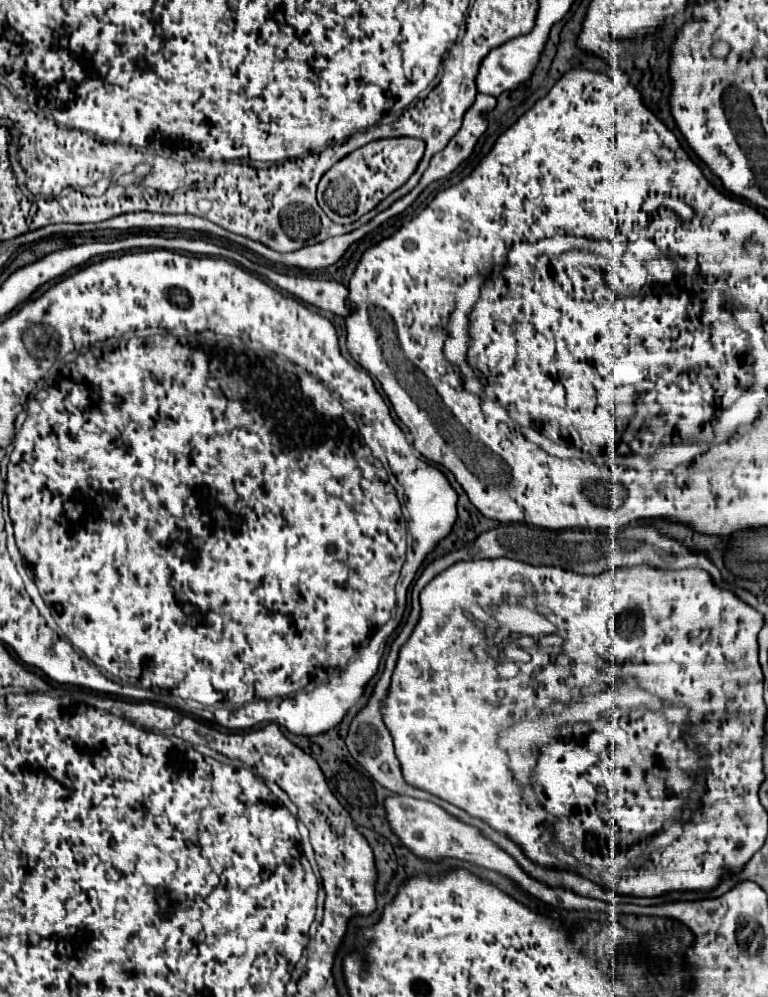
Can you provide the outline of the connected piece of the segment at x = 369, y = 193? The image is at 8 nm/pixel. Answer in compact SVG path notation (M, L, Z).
M386 138L374 140L354 154L336 162L318 184L318 204L330 220L338 224L352 224L362 214L372 210L380 200L400 188L416 170L424 154L424 142L420 138Z

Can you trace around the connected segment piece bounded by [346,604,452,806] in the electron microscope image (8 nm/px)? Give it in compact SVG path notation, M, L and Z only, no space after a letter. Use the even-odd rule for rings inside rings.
M416 604L414 610L410 612L410 618L408 618L408 622L404 624L404 628L400 630L400 634L394 638L394 642L392 642L392 646L390 646L388 660L386 660L386 668L384 668L384 672L382 672L382 676L380 676L380 680L378 680L378 684L376 684L376 688L374 688L372 698L368 700L368 706L366 706L364 710L360 710L360 712L356 714L356 718L352 720L350 730L348 730L348 736L346 736L346 744L348 744L350 754L362 764L362 768L366 768L368 774L370 774L378 784L382 784L384 788L388 788L390 792L394 792L394 794L404 794L404 796L412 796L412 798L420 798L420 800L432 800L432 802L438 804L438 806L452 806L450 802L442 802L442 800L440 800L438 796L434 796L434 794L426 794L426 790L418 790L418 788L410 786L410 784L402 778L402 768L398 766L398 758L396 758L396 754L394 754L392 736L390 736L390 732L388 732L388 728L386 728L386 724L384 724L384 720L382 720L382 712L380 712L382 702L386 700L386 694L388 694L388 688L390 688L390 678L392 678L396 660L398 660L398 652L400 652L402 644L410 638L410 634L412 634L412 630L414 630L416 622L418 622L418 604Z

